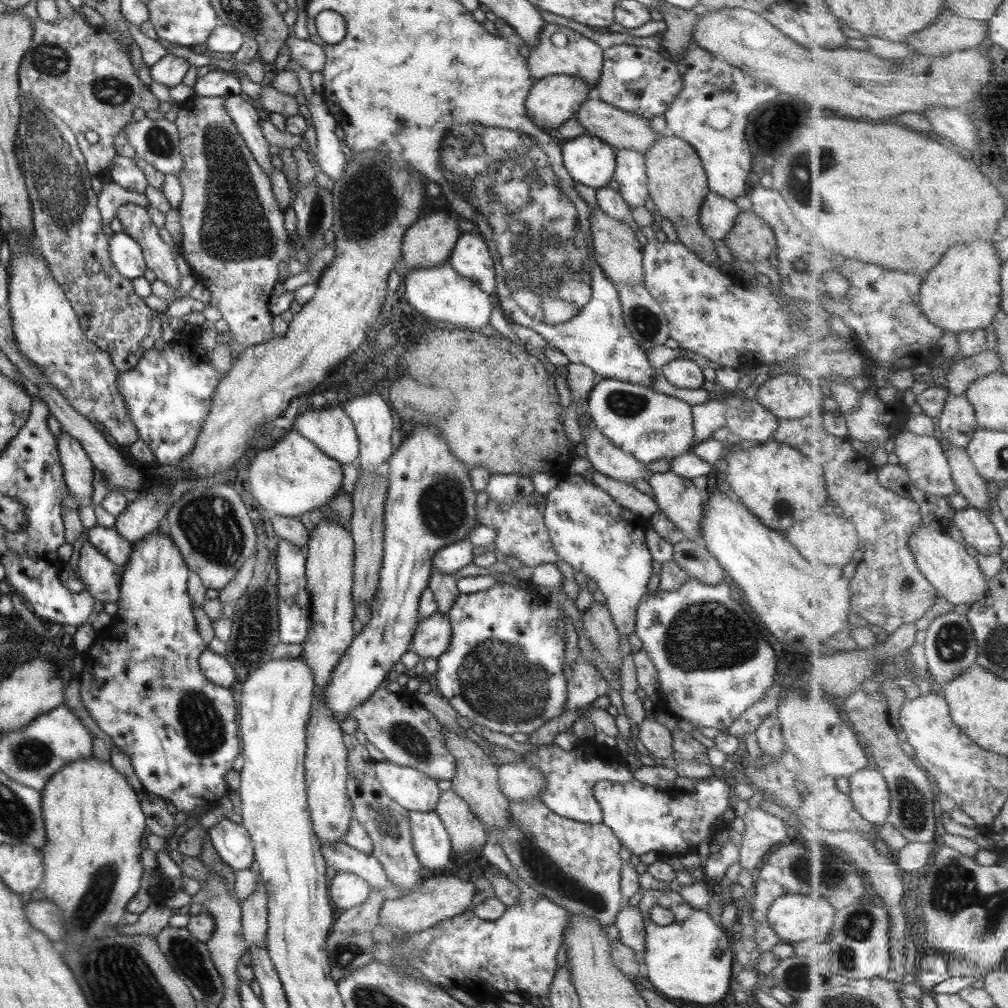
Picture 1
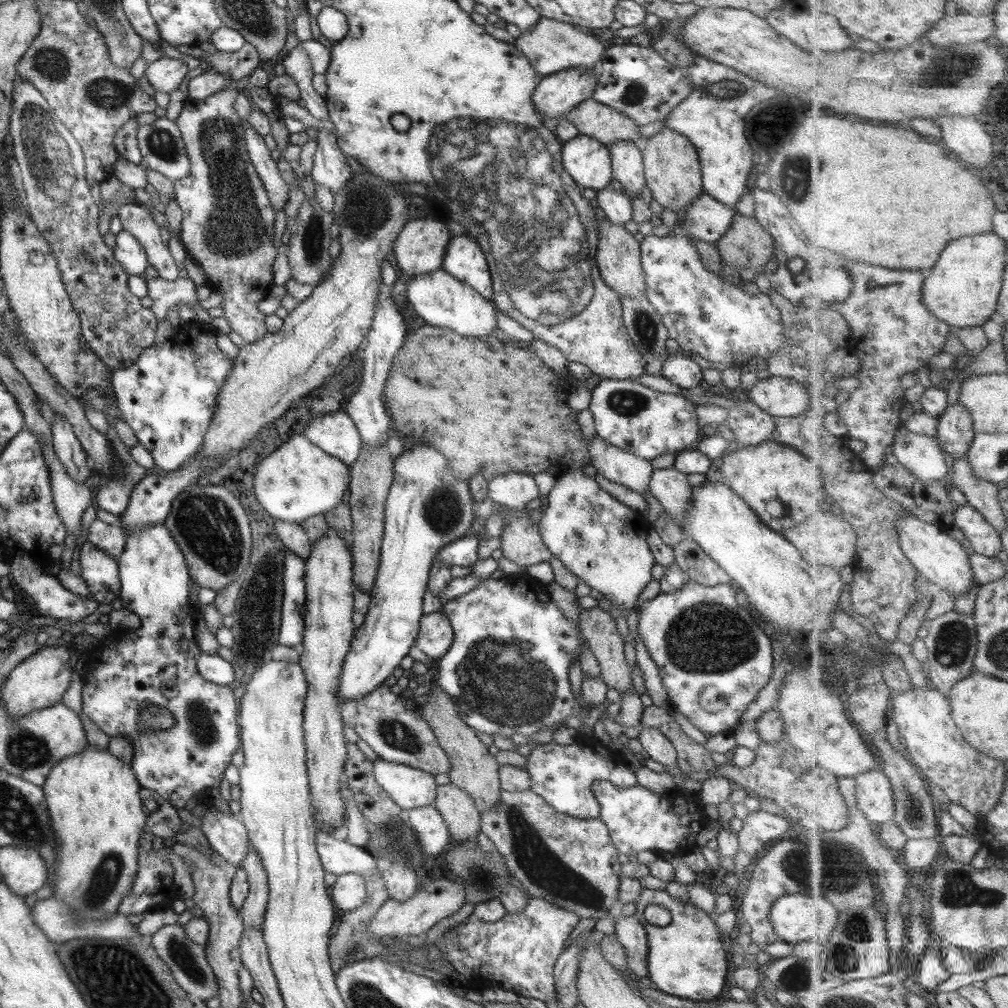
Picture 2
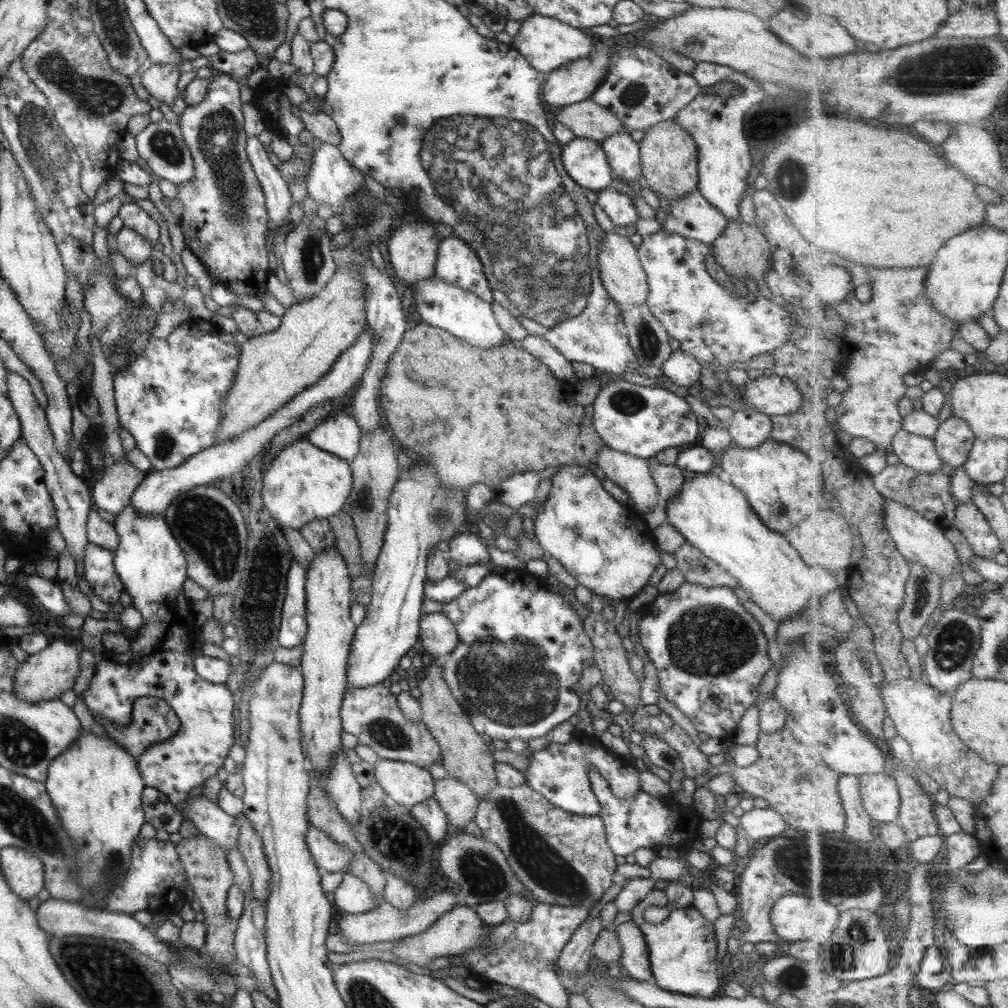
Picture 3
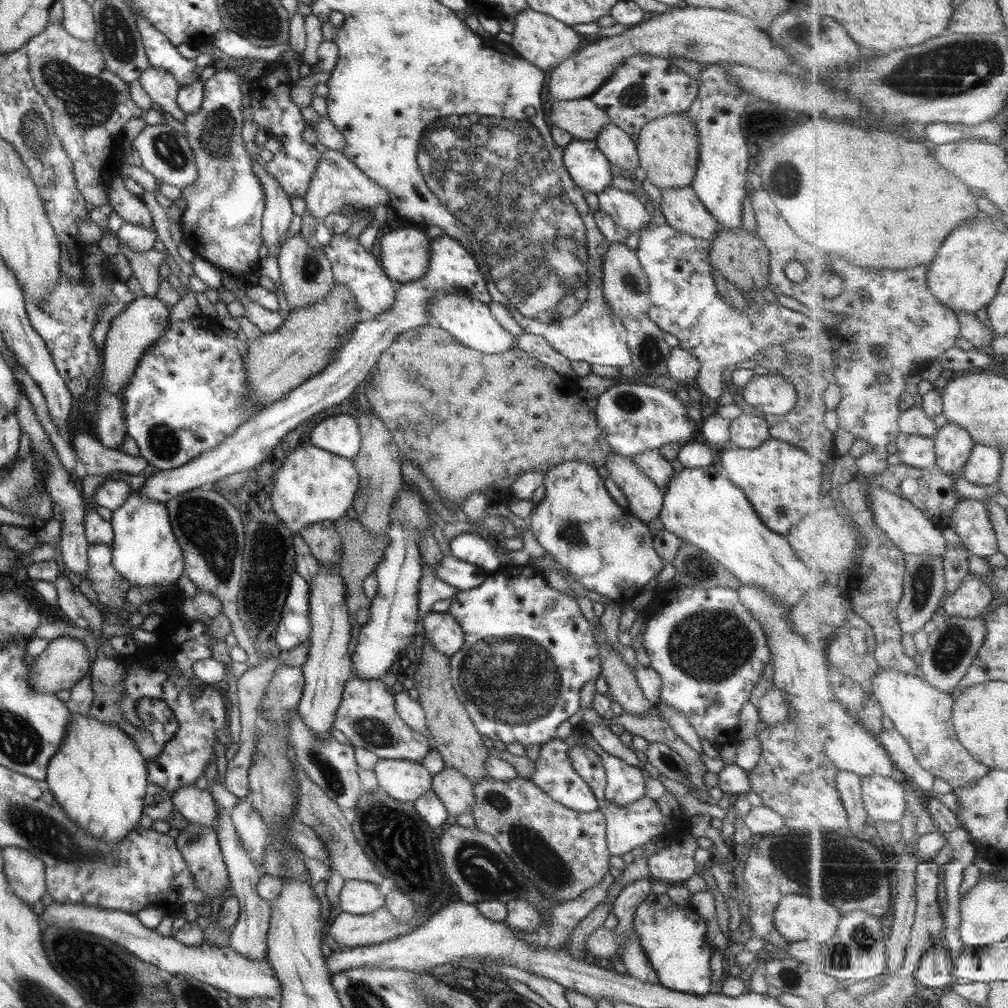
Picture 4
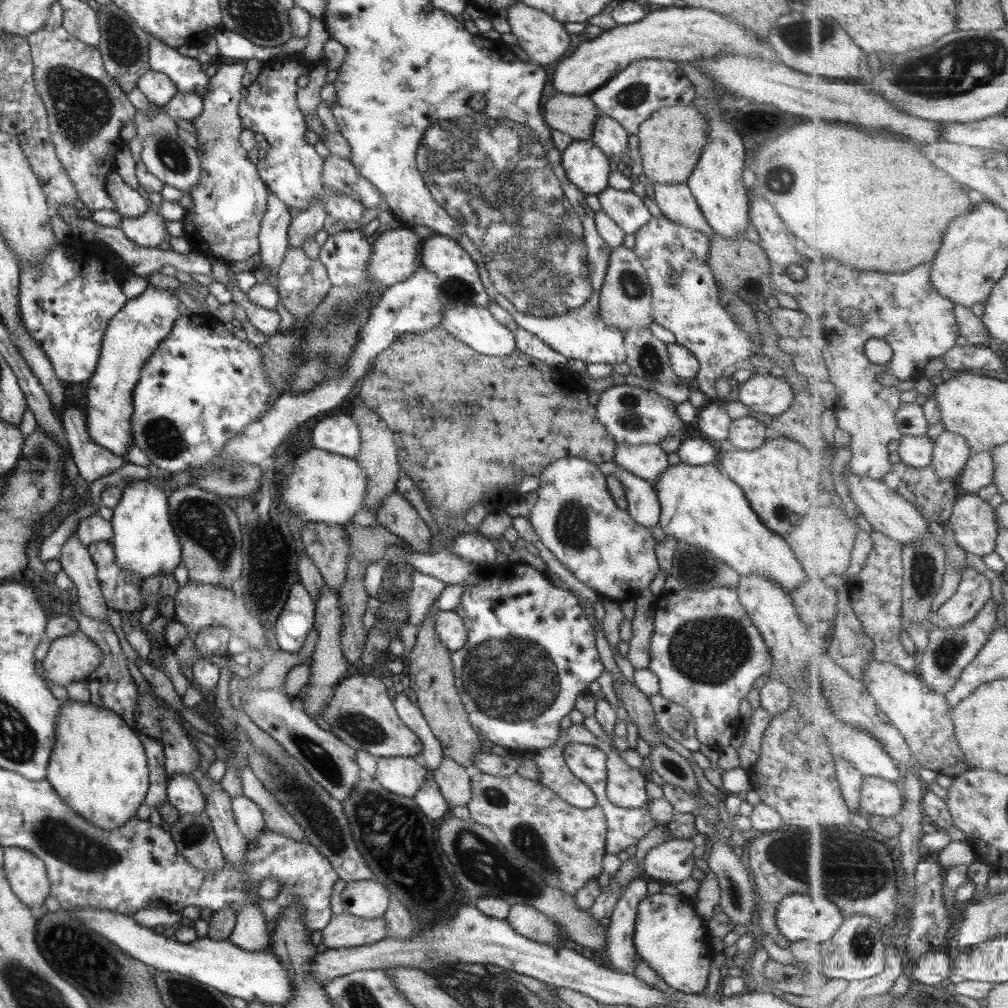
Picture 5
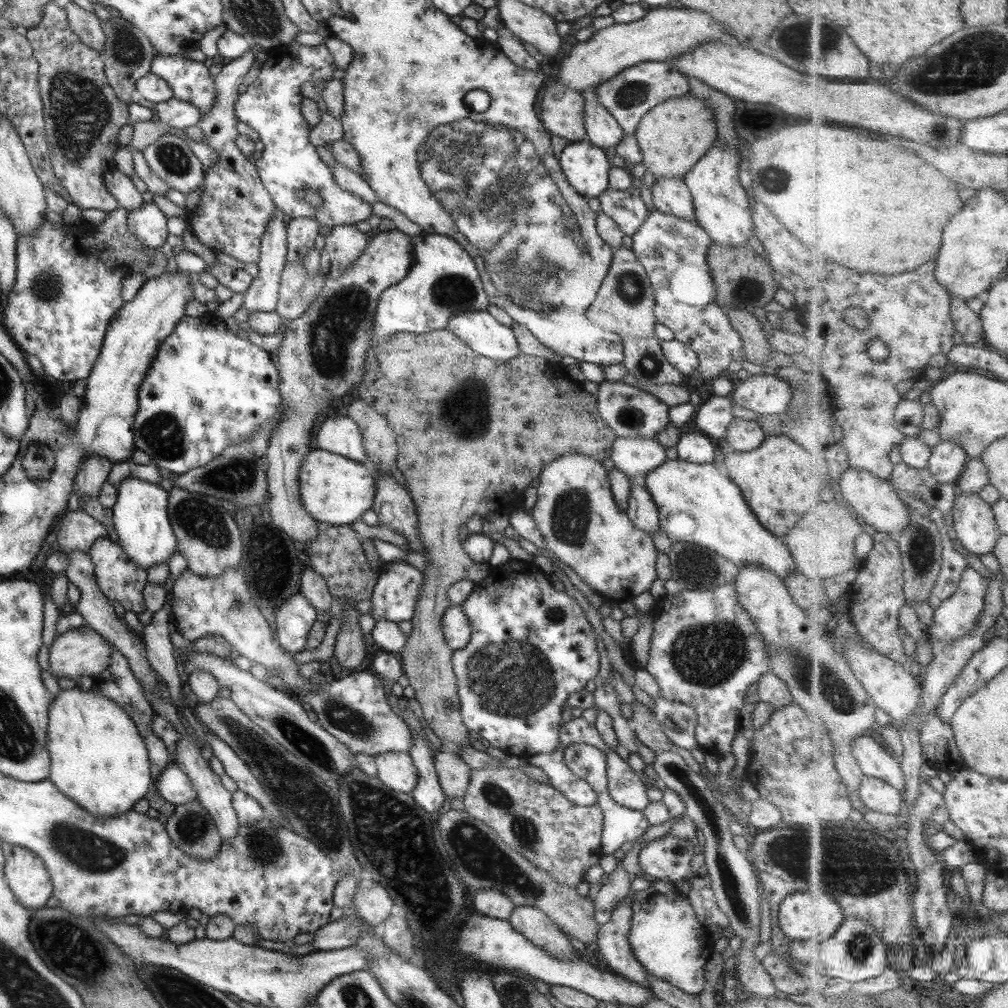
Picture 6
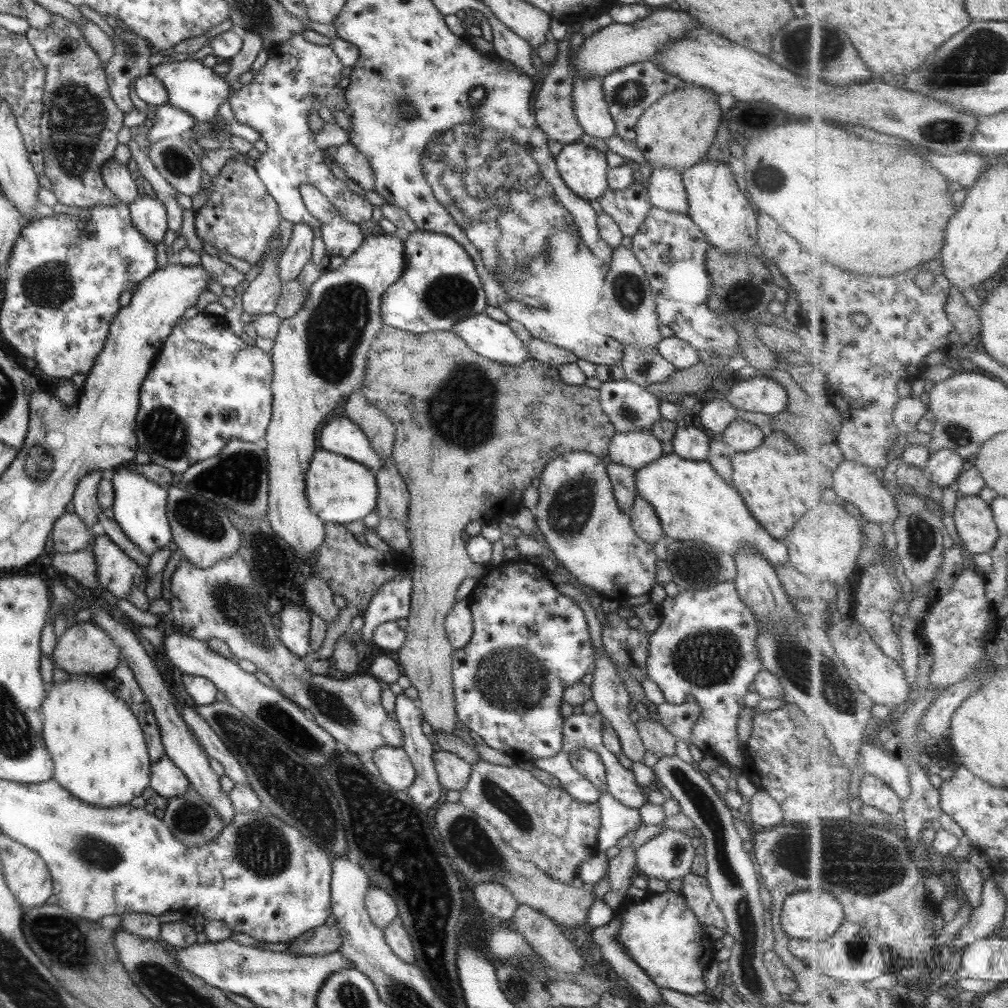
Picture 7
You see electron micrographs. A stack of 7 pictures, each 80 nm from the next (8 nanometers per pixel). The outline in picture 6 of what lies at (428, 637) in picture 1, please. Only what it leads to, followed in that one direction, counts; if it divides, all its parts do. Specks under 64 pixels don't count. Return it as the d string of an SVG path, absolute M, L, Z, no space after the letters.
M449 605L441 619L445 642L453 651L463 648L470 639L471 627L461 605Z

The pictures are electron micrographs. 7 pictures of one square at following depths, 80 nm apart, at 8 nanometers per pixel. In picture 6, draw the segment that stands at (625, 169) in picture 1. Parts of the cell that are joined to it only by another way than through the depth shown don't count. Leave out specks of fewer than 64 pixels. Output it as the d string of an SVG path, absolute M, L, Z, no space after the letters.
M596 87L581 90L584 136L600 149L613 148L624 135L608 110L598 103Z

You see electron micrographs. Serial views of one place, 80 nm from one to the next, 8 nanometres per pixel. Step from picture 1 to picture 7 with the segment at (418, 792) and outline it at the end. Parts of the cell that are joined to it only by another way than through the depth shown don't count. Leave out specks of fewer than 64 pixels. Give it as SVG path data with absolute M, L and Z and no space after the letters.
M381 745L374 748L371 754L381 782L397 791L406 791L411 786L415 772L402 747Z

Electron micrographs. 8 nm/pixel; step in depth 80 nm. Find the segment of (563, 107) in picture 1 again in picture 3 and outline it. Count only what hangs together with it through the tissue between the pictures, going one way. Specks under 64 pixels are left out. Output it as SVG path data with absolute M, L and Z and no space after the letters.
M613 46L595 47L586 57L549 71L540 92L541 98L555 110L591 98L606 75L612 54Z

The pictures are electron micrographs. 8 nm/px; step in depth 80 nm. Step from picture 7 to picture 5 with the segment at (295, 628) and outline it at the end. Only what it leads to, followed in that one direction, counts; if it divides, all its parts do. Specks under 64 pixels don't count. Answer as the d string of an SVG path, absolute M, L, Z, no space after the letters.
M298 580L291 587L284 607L274 624L274 637L278 648L297 653L303 640L314 625L314 600Z

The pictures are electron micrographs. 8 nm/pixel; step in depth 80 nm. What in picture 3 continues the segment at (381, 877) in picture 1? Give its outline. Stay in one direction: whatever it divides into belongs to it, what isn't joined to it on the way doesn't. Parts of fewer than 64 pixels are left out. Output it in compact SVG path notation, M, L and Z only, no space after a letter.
M310 825L305 830L305 845L311 860L322 872L342 872L352 859L350 850L333 843L321 830Z

